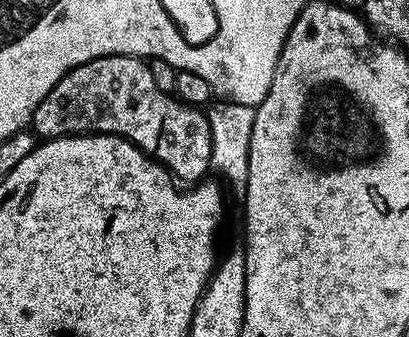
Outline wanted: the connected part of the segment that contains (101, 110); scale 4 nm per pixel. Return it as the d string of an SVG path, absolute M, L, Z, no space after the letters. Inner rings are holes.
M108 55L71 69L57 82L55 89L39 101L31 130L42 140L58 139L64 135L118 135L131 141L150 159L162 163L174 179L185 185L202 182L211 171L211 127L207 125L205 111L159 89L159 85L155 85L155 77L151 77L148 62L136 55Z

